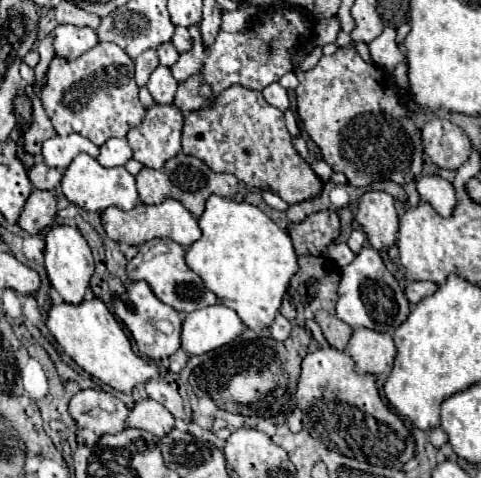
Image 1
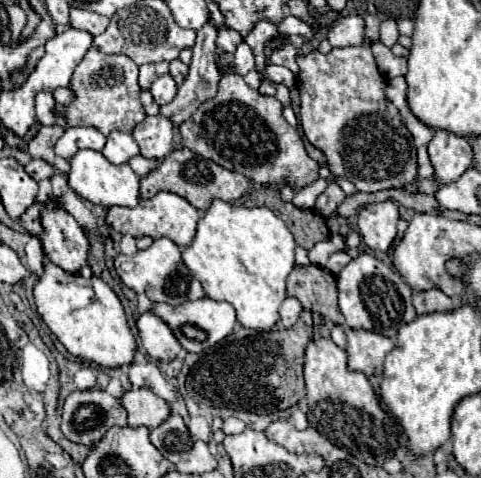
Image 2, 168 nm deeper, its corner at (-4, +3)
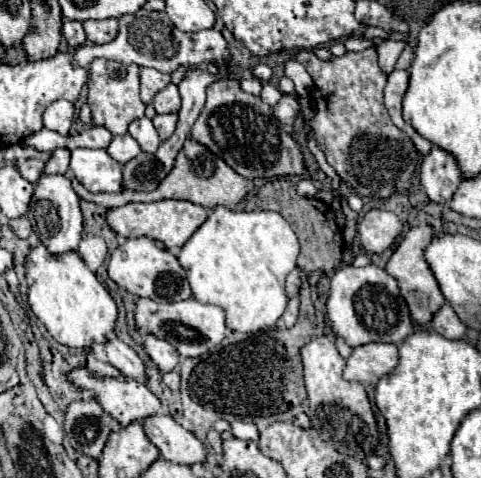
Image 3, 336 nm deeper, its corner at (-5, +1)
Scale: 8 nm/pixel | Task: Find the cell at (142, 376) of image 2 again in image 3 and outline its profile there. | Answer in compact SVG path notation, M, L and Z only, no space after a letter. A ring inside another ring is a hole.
M110 336L106 340L104 348L106 348L106 354L108 354L108 362L112 366L116 366L124 376L134 378L138 382L146 382L144 364L142 364L142 360L138 358L138 354L128 344L124 344L116 336Z

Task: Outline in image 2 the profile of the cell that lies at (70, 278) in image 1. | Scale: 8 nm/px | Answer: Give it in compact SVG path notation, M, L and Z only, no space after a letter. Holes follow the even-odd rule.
M47 200L41 212L41 224L45 256L65 272L81 274L81 270L87 266L91 246L77 220L65 210L57 208L55 200Z

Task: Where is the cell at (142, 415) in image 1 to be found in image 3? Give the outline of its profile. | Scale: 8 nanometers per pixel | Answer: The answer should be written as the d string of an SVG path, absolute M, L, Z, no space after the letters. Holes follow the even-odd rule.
M78 366L78 368L70 370L70 372L68 372L68 382L72 382L74 386L78 386L78 388L82 388L82 390L92 390L92 392L94 392L94 400L96 400L114 420L118 420L120 426L128 426L128 424L134 422L134 420L148 418L148 416L156 414L156 412L162 408L158 396L152 394L146 384L136 382L136 380L96 376L96 374L88 372L86 366Z

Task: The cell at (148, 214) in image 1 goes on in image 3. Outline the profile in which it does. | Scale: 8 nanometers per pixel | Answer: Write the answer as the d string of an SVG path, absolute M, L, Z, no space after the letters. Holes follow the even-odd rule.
M160 200L160 202L148 202L148 204L124 204L118 208L108 210L108 226L124 236L124 238L138 238L138 236L148 236L152 240L160 240L168 250L178 250L184 246L184 242L202 226L206 220L208 210L192 204L188 200Z

